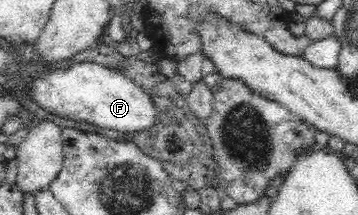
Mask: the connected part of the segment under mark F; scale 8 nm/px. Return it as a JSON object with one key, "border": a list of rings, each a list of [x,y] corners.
{"border":[[[94,62],[76,63],[68,69],[56,69],[52,73],[38,75],[28,93],[42,109],[54,115],[74,121],[86,121],[122,134],[138,133],[159,126],[159,111],[149,93],[118,70],[102,67]]]}

